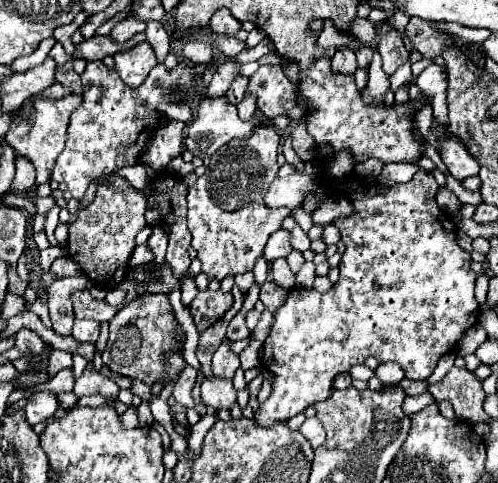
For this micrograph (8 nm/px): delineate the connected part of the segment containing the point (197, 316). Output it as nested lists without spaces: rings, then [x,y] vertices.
[[[212,289],[198,291],[198,295],[190,303],[190,313],[194,317],[198,333],[202,333],[204,329],[220,321],[224,313],[232,307],[232,303],[234,303],[232,293],[224,293],[220,289],[218,291],[212,291]]]

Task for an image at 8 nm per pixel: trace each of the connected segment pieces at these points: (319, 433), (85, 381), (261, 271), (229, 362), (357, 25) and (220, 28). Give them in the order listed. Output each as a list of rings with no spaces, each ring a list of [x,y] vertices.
[[[316,417],[306,419],[306,421],[302,423],[302,427],[300,427],[300,433],[310,441],[312,449],[316,449],[320,443],[324,443],[324,437],[326,437],[324,427],[320,425],[320,421],[318,421]]]
[[[92,365],[86,367],[84,375],[78,379],[78,385],[74,385],[74,395],[84,397],[84,395],[104,395],[104,397],[116,397],[118,395],[118,385],[104,377],[102,373],[96,373]]]
[[[258,257],[256,259],[256,265],[254,265],[254,277],[256,277],[256,283],[262,285],[268,277],[268,261],[264,257]]]
[[[224,339],[224,343],[220,345],[220,349],[214,353],[212,357],[212,371],[214,371],[214,377],[220,377],[220,379],[232,379],[234,377],[234,371],[240,367],[240,359],[230,351],[230,341]]]
[[[356,17],[352,23],[350,23],[350,29],[352,29],[352,33],[360,39],[360,43],[362,45],[374,45],[376,43],[377,33],[376,29],[374,29],[374,25],[368,21],[368,19],[360,19],[360,17]]]
[[[220,7],[212,19],[210,19],[210,29],[216,31],[216,33],[226,33],[226,35],[236,35],[236,31],[242,27],[242,23],[226,9],[226,7]]]

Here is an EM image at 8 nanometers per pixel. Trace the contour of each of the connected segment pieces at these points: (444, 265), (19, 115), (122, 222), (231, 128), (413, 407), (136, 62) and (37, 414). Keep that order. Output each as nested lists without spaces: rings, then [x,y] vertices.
[[[418,171],[410,183],[406,185],[392,185],[390,191],[386,195],[370,195],[366,189],[362,189],[362,185],[358,181],[352,181],[348,185],[344,183],[332,183],[332,191],[334,193],[342,193],[346,195],[352,205],[354,205],[354,213],[352,215],[342,215],[338,219],[334,219],[334,225],[340,229],[340,235],[342,235],[342,241],[346,245],[346,251],[342,255],[342,261],[340,261],[340,279],[336,285],[332,285],[330,291],[326,293],[318,293],[316,289],[302,289],[302,287],[294,287],[288,291],[288,297],[286,297],[286,303],[276,309],[274,313],[274,325],[264,341],[264,355],[262,355],[262,363],[268,371],[274,373],[276,381],[272,385],[272,393],[270,397],[260,403],[260,409],[254,413],[256,421],[260,421],[260,425],[268,427],[272,425],[274,421],[286,421],[298,413],[302,413],[308,405],[314,405],[318,401],[324,401],[328,399],[328,393],[332,391],[332,379],[338,375],[338,373],[344,373],[348,371],[352,365],[358,365],[358,363],[364,363],[366,357],[376,357],[380,363],[398,363],[402,367],[402,371],[406,373],[408,379],[428,379],[438,363],[438,359],[444,355],[444,353],[450,353],[456,345],[456,341],[470,329],[476,325],[478,321],[478,301],[474,297],[474,281],[476,281],[476,273],[470,269],[470,253],[464,251],[458,243],[456,243],[456,225],[454,221],[444,221],[444,215],[440,211],[440,207],[436,205],[434,201],[434,195],[436,195],[436,189],[438,189],[438,183],[430,177],[428,171]]]
[[[66,95],[62,99],[28,99],[20,105],[20,109],[16,111],[16,117],[10,125],[10,131],[6,133],[6,141],[8,145],[14,147],[14,151],[18,155],[24,155],[26,159],[30,159],[36,167],[36,183],[48,183],[50,181],[50,173],[54,167],[56,157],[62,153],[64,145],[66,145],[66,129],[68,129],[68,119],[70,113],[82,103],[80,95]]]
[[[106,175],[100,179],[96,197],[92,203],[88,203],[88,207],[82,207],[80,201],[70,199],[68,211],[76,215],[76,221],[68,225],[66,247],[70,259],[76,261],[96,285],[118,285],[126,277],[128,257],[134,249],[134,233],[146,227],[144,195],[136,191],[124,177]]]
[[[226,95],[216,97],[216,99],[202,97],[194,121],[188,123],[188,129],[184,131],[184,135],[186,135],[184,147],[190,149],[196,157],[204,159],[204,157],[210,157],[210,155],[212,155],[216,149],[220,149],[222,145],[230,143],[232,139],[248,139],[248,137],[252,137],[256,125],[258,125],[258,119],[256,119],[256,117],[252,117],[252,119],[248,119],[248,121],[242,121],[242,119],[238,117],[236,105],[232,105],[232,103],[226,99]]]
[[[426,391],[426,393],[422,393],[422,395],[416,395],[416,397],[406,397],[406,401],[404,401],[404,413],[418,413],[420,409],[424,409],[424,407],[428,407],[428,405],[434,405],[436,403],[436,399]]]
[[[148,41],[132,47],[126,53],[116,53],[116,71],[128,85],[142,85],[150,73],[150,69],[158,63],[154,49]]]
[[[38,391],[38,393],[32,393],[24,411],[26,411],[26,421],[30,425],[36,425],[48,417],[52,417],[56,411],[58,411],[58,399],[52,391]]]

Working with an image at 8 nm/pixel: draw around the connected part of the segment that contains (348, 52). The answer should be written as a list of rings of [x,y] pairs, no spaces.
[[[338,49],[332,57],[332,71],[342,75],[352,75],[356,71],[356,57],[352,49]]]

